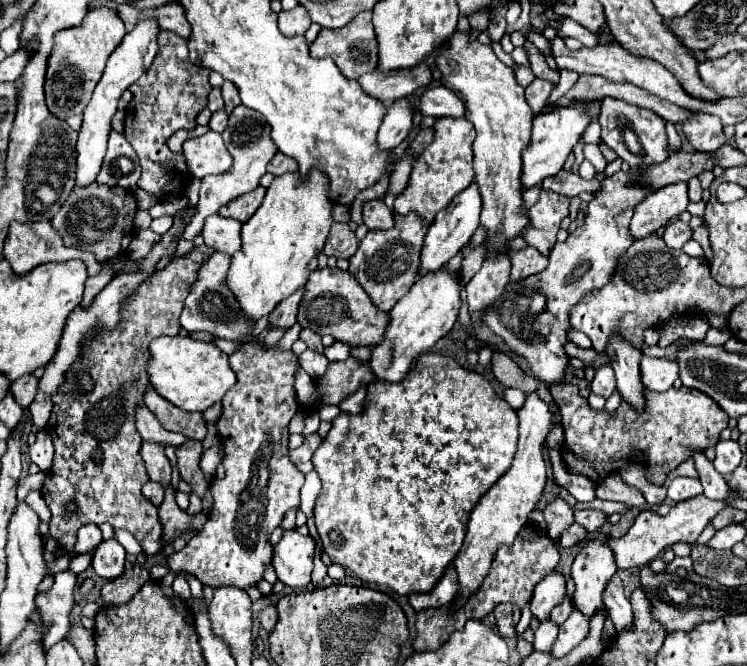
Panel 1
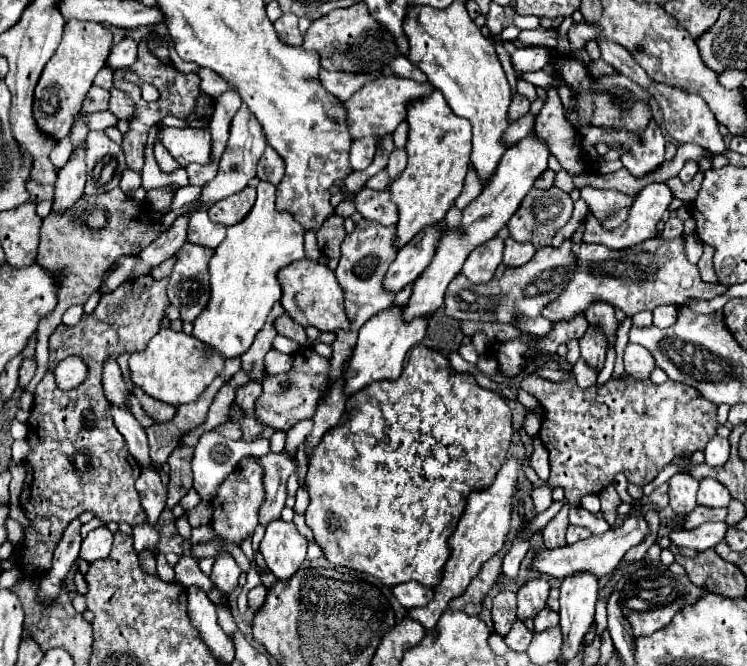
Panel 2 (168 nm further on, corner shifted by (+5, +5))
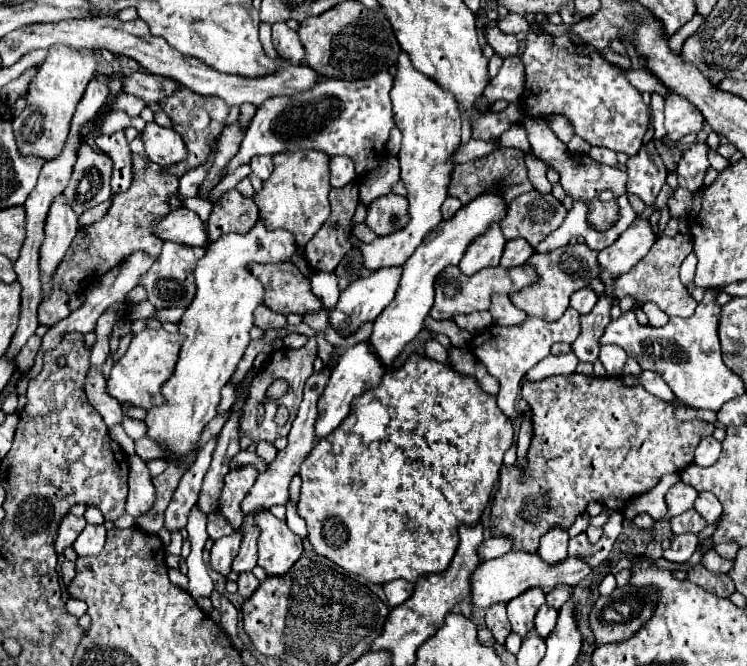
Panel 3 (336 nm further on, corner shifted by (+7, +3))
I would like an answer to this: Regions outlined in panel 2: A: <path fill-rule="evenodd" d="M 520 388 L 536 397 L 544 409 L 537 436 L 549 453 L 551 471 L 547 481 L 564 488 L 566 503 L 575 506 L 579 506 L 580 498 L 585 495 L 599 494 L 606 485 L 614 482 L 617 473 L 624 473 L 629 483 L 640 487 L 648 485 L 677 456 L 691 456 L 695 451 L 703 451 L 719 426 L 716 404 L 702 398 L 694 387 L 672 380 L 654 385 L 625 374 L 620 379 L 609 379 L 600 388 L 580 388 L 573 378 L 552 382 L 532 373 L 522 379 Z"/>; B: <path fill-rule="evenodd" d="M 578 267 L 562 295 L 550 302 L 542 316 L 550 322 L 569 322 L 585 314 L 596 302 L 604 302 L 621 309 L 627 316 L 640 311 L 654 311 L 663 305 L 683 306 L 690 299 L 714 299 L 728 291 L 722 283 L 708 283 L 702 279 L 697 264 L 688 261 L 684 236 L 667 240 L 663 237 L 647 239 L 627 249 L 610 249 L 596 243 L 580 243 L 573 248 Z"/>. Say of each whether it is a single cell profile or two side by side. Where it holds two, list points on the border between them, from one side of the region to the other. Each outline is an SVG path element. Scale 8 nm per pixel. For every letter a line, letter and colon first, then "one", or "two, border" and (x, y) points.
A: one
B: one

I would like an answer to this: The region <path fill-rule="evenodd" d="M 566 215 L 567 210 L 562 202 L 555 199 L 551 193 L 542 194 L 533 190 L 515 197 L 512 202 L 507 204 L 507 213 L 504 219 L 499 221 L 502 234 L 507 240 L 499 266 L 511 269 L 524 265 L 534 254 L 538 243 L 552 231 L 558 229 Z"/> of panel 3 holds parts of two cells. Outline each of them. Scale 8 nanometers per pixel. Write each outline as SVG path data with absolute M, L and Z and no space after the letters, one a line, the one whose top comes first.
M533 190L507 204L507 213L499 222L506 240L522 238L537 247L542 239L560 227L566 215L562 202L551 193Z
M522 238L507 240L499 266L505 267L506 269L519 267L524 265L534 252L535 247L532 247L528 241Z

